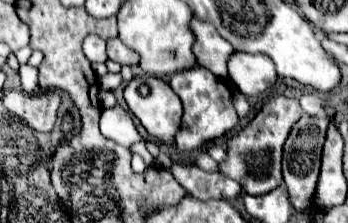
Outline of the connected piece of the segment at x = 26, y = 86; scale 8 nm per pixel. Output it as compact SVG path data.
M21 65L19 75L21 75L21 87L23 87L23 91L29 93L29 95L37 93L37 89L39 89L37 83L35 83L35 79L37 79L37 69L35 69L35 67L29 67L29 65Z

